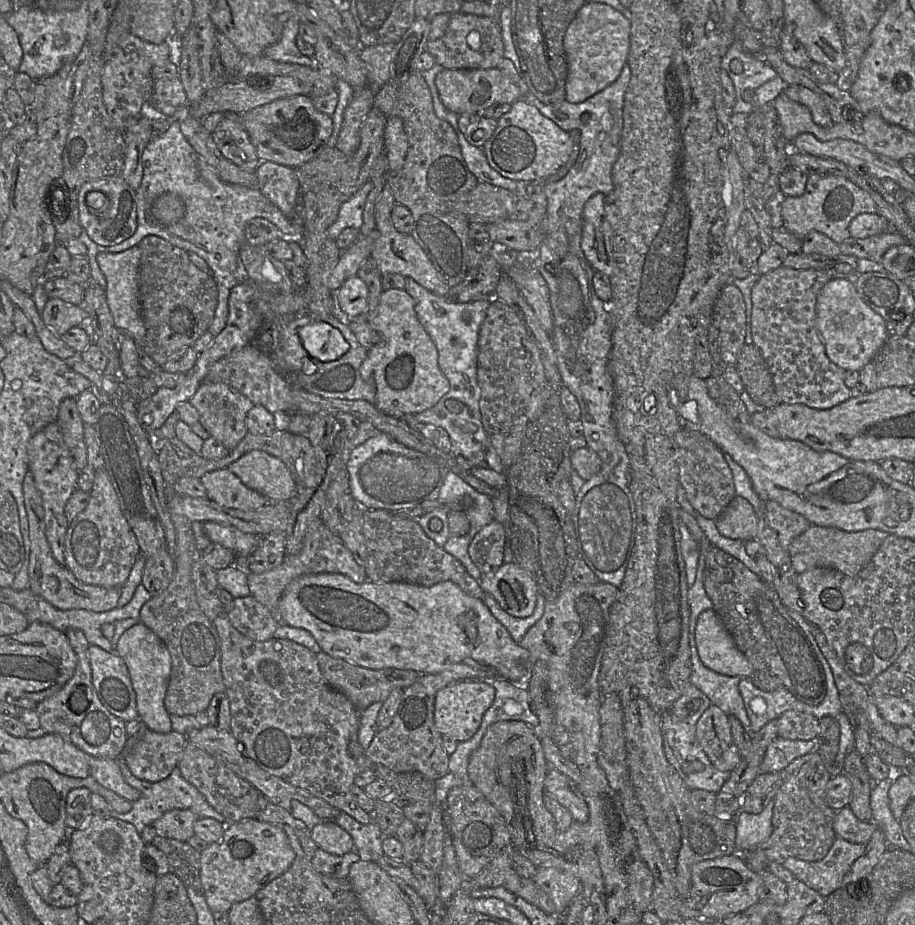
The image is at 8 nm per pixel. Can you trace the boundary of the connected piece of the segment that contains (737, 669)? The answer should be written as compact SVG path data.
M714 609L703 611L693 630L698 656L707 668L727 676L749 678L754 668L738 649Z

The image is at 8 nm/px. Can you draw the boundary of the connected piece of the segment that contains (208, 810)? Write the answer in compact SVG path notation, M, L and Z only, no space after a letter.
M120 756L117 761L120 763L124 779L130 786L140 792L140 797L132 802L130 811L114 813L113 817L131 823L139 834L146 826L152 826L154 821L172 809L187 809L195 813L199 818L213 818L220 823L226 823L226 819L207 802L205 797L191 783L184 779L178 766L173 769L166 779L159 782L148 782L137 778L131 773L124 763L123 756Z

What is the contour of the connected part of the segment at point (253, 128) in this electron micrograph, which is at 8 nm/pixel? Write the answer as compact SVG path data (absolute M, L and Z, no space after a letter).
M305 94L280 98L247 111L241 115L241 124L261 161L291 168L310 161L326 148L333 129L332 116L318 111L311 97Z

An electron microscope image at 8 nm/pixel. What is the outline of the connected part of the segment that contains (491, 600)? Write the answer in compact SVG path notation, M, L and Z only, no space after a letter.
M539 592L532 615L526 618L518 618L501 608L497 600L488 593L485 593L483 601L495 618L508 630L513 640L517 643L521 642L527 631L542 617L547 603L547 599Z

